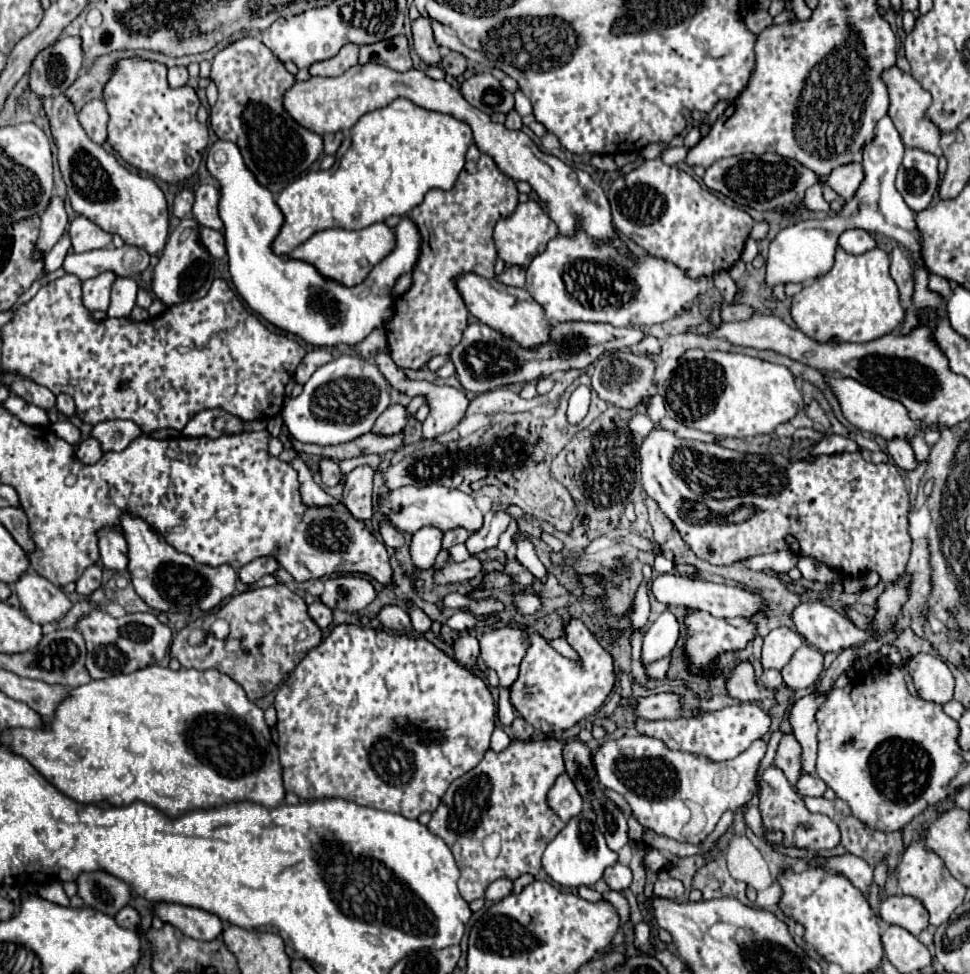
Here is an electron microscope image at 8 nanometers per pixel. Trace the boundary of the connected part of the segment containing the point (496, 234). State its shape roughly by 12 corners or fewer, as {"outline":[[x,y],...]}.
{"outline":[[535,199],[499,219],[493,241],[505,265],[523,269],[557,225]]}

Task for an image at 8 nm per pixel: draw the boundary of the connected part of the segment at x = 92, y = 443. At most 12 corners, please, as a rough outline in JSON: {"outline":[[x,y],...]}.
{"outline":[[85,439],[77,449],[77,459],[87,465],[103,455],[99,441]]}

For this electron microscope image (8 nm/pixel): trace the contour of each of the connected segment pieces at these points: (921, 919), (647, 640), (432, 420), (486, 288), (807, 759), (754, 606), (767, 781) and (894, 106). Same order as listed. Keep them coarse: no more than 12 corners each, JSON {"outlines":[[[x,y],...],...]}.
{"outlines":[[[885,897],[879,917],[913,935],[929,927],[929,913],[919,899]],[[665,611],[643,637],[641,663],[667,657],[679,623]],[[389,353],[375,365],[395,389],[423,395],[429,417],[423,437],[457,427],[471,399],[455,387],[411,381]],[[463,273],[469,313],[523,347],[549,339],[543,307],[525,289]],[[807,695],[791,709],[803,771],[815,773],[815,711],[827,695]],[[657,575],[653,595],[665,605],[713,617],[753,617],[763,599],[741,585]],[[781,769],[758,787],[763,827],[809,855],[835,849],[839,827],[811,813]],[[899,67],[885,69],[891,117],[905,147],[941,157],[925,111],[931,93]]]}

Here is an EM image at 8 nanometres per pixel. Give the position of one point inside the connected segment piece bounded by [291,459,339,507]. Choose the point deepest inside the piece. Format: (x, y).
(312, 494)

